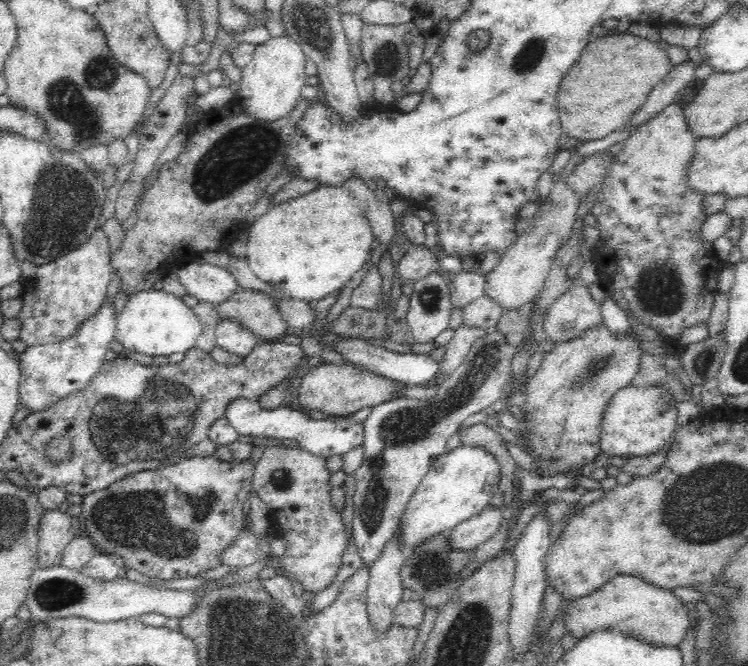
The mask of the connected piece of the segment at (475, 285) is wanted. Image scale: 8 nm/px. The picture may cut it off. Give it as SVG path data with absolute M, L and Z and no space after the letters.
M459 271L449 279L450 297L454 308L462 309L484 295L488 273Z

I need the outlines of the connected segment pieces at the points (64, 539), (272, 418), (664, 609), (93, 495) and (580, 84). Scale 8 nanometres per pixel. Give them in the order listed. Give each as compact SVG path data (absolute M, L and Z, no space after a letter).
M59 509L45 510L37 532L39 550L38 566L55 567L61 564L67 544L78 535L72 527L71 516Z
M236 399L226 408L224 417L242 436L252 438L275 438L296 440L299 447L316 456L343 455L353 448L360 446L364 438L363 425L357 424L353 416L330 416L326 420L313 420L297 407L279 407L275 410L267 410L260 406L258 401Z
M621 574L613 576L602 588L592 591L590 596L577 598L568 606L564 625L564 630L579 640L596 629L614 629L656 646L676 646L684 640L690 618L684 602L672 590L656 588L655 584L640 580L638 576Z
M182 457L176 464L161 466L156 469L144 469L142 472L128 473L107 487L90 492L84 495L81 503L81 526L82 532L98 547L99 551L108 555L115 554L122 559L126 568L133 568L139 574L144 574L148 578L158 580L172 580L172 578L186 578L188 576L196 577L200 572L210 570L219 564L220 554L226 550L226 547L236 540L236 537L245 529L242 507L247 500L248 494L252 491L253 472L255 471L254 463L251 459L224 461L214 457Z
M630 31L590 39L581 54L578 62L564 76L557 94L561 129L580 143L604 138L624 127L632 114L636 114L644 106L652 89L664 80L674 67L665 49L658 42L651 42L646 37L634 35Z

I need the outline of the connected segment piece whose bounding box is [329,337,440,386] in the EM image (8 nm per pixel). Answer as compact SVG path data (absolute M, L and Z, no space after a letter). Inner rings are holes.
M343 337L330 344L329 347L336 351L336 353L342 355L347 362L353 362L356 366L366 367L374 374L408 386L425 386L429 383L436 382L440 376L438 362L432 357L426 356L426 354L398 354L398 352L390 352L386 348L372 346L369 340Z

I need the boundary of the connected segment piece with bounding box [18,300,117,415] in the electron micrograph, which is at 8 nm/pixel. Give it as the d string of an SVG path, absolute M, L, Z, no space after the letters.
M104 302L98 314L84 320L72 338L60 343L27 346L20 353L20 380L18 382L18 403L26 413L42 412L56 401L81 391L106 362L106 352L115 340L117 314L113 304Z

